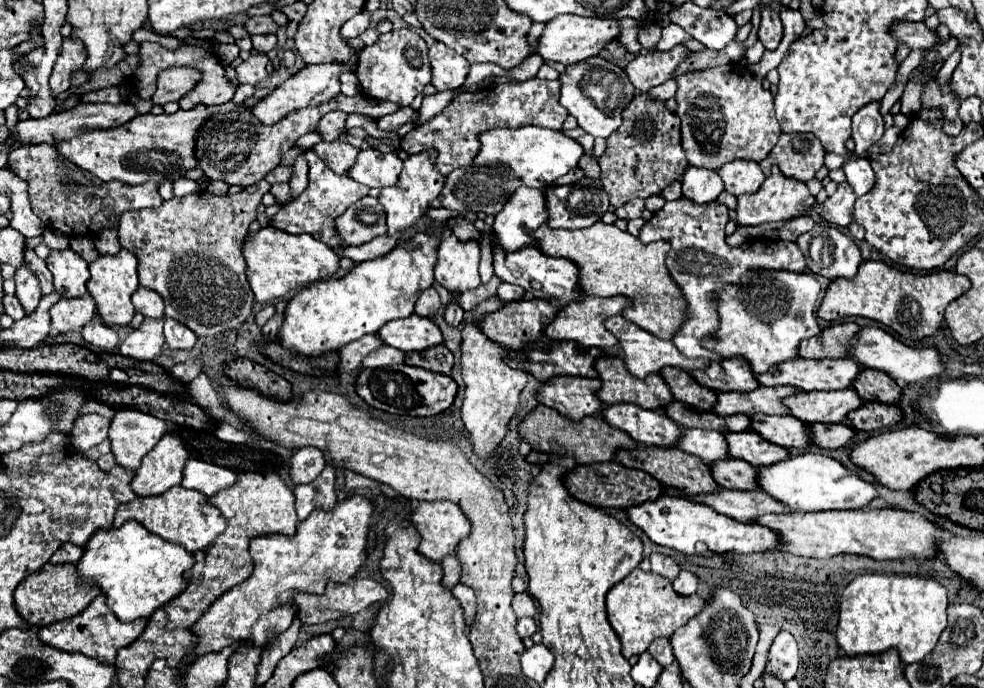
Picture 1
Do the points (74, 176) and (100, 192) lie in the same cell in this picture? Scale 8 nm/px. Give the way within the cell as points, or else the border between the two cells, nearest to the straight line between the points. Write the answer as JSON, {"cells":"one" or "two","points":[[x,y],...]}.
{"cells":"one","points":[[97,190]]}

